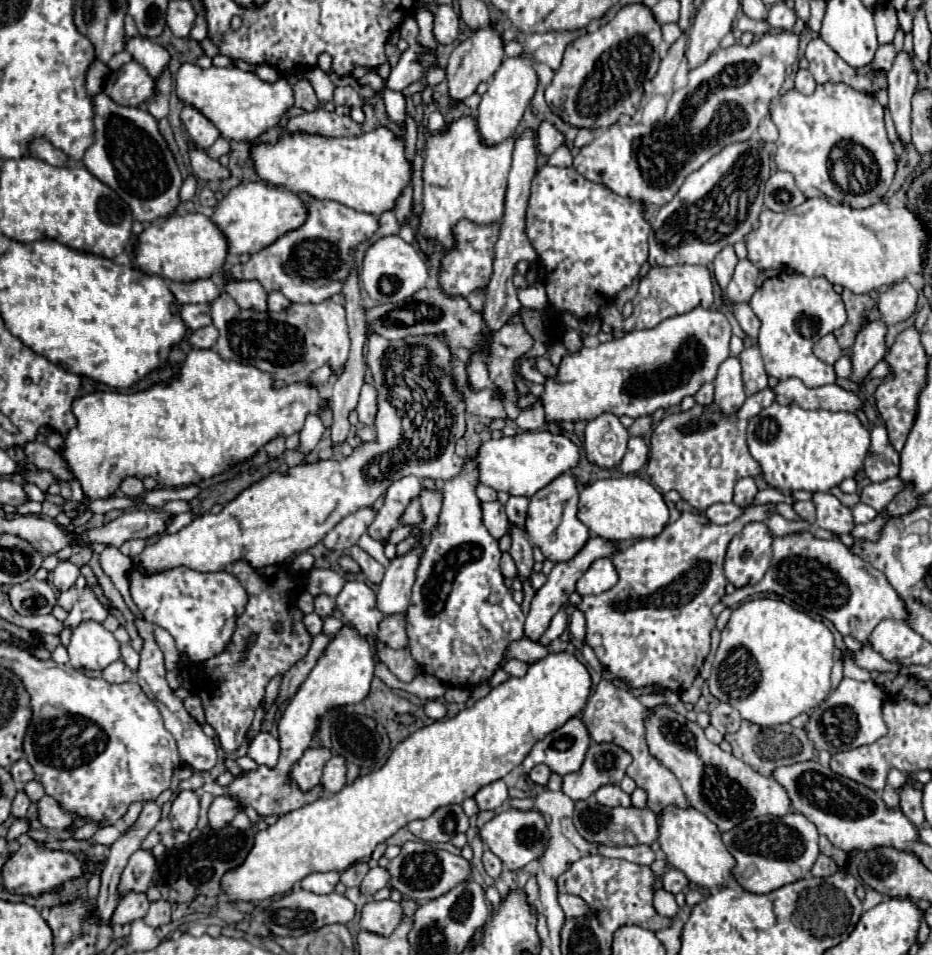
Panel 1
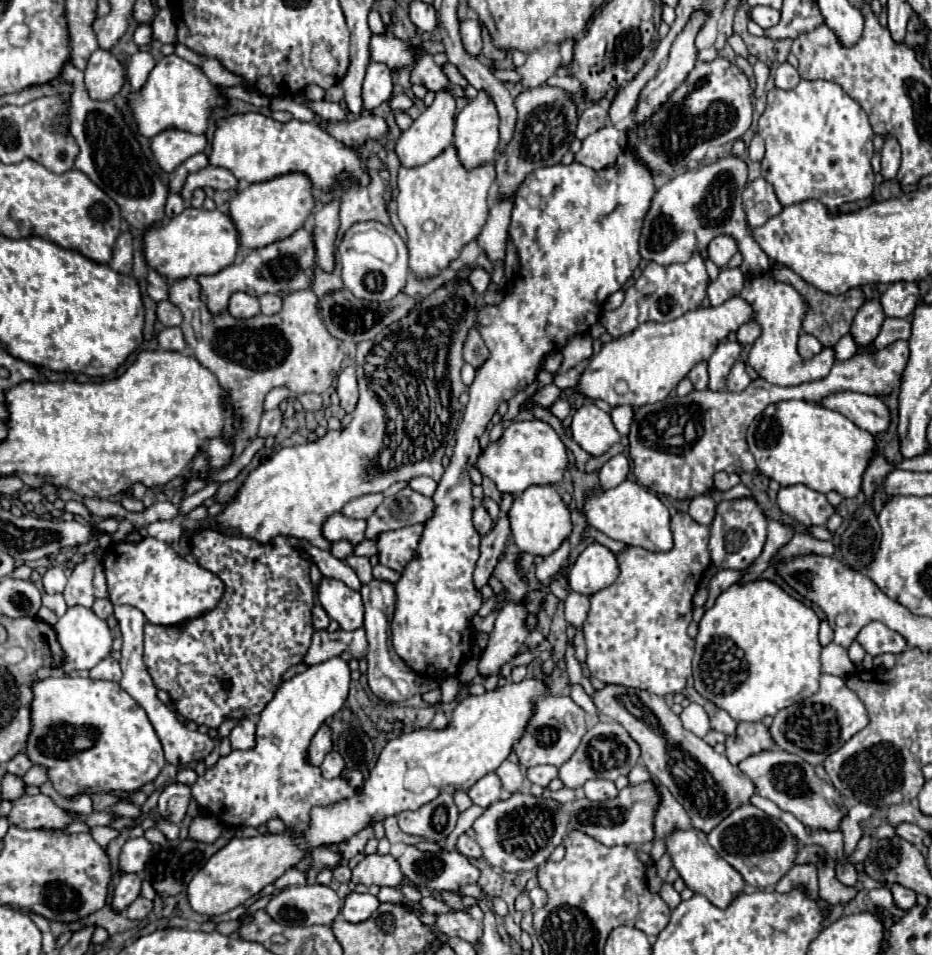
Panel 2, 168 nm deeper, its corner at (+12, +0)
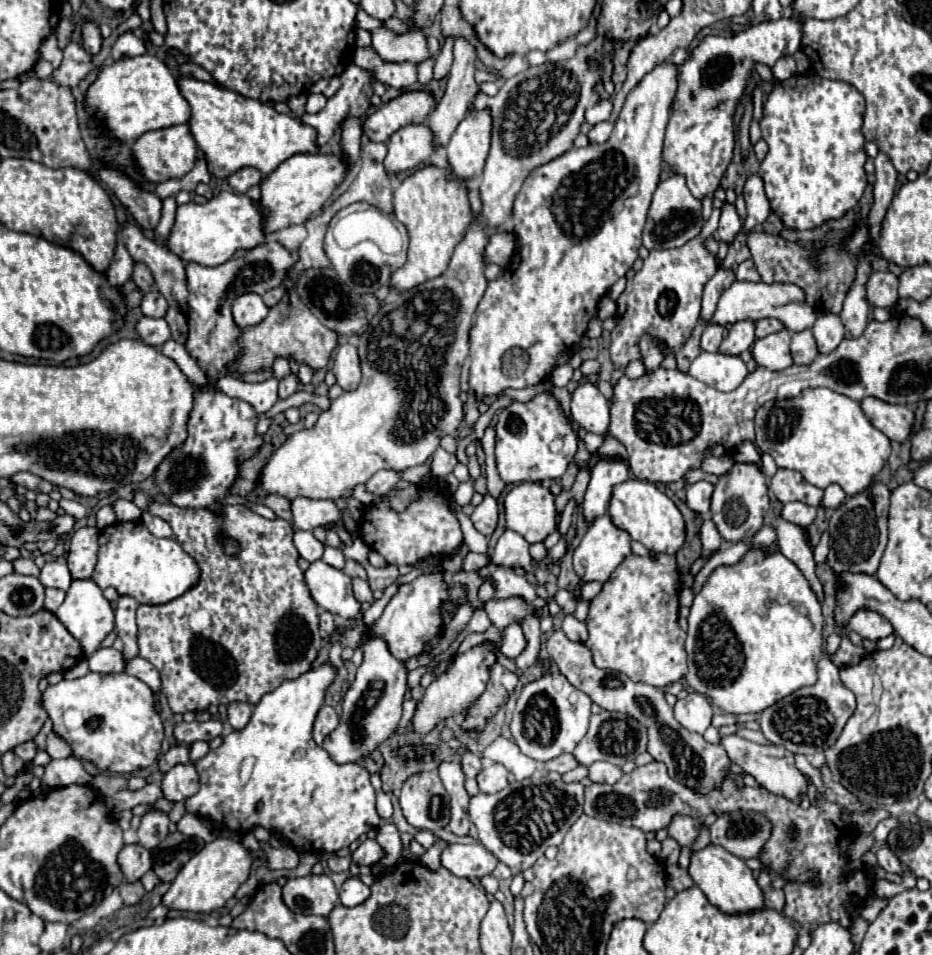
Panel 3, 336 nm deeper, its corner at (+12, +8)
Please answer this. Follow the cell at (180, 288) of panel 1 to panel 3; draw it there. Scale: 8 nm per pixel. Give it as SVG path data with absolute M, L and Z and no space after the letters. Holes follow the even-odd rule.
M135 264L133 270L133 282L137 284L137 288L141 292L149 292L153 288L153 274L149 272L149 268L145 264Z

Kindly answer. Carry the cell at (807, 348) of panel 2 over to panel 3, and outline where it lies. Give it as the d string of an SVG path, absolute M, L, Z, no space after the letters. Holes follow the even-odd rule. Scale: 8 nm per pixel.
M811 330L795 332L791 338L791 356L795 364L811 364L817 356L817 344Z

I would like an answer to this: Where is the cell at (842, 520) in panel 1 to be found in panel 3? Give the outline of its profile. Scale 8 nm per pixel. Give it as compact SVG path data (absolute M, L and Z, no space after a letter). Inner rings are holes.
M779 468L777 474L771 478L771 492L779 502L803 502L813 508L821 506L823 490L809 484L799 472Z

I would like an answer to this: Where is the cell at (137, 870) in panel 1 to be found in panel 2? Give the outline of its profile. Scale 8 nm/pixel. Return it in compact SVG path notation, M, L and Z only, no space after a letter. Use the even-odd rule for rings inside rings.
M141 836L141 838L129 838L121 850L121 858L119 858L119 866L123 872L137 872L141 874L145 868L145 862L149 858L153 844Z

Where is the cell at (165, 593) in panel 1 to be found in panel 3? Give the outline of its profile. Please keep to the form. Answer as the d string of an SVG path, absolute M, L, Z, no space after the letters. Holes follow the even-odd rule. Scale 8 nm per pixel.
M141 520L115 522L99 534L99 560L93 570L99 588L115 588L139 604L167 604L197 584L197 562L183 552L175 538L155 538Z

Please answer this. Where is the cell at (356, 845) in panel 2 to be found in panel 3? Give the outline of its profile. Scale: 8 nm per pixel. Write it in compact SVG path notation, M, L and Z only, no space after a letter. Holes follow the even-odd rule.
M329 662L325 664L319 664L319 666L313 666L309 668L307 672L303 672L299 678L293 678L293 680L285 680L277 690L265 694L259 704L255 706L253 710L253 716L249 720L249 724L243 728L243 730L233 730L229 732L225 738L223 738L223 744L215 750L209 750L207 756L203 756L201 760L195 762L195 770L199 774L199 792L193 794L191 798L185 800L185 806L187 806L187 812L195 814L195 816L203 816L203 818L209 818L215 826L223 826L223 828L229 828L229 830L251 830L251 828L265 828L265 830L279 830L285 838L285 842L289 846L293 846L295 850L301 850L301 852L337 852L345 846L351 846L361 834L367 834L371 828L377 828L381 818L377 814L377 808L375 808L375 788L371 786L369 782L369 772L361 766L361 764L343 764L343 766L337 766L331 762L329 754L319 748L313 738L311 738L311 728L313 728L313 722L315 722L315 716L319 712L319 708L323 706L323 700L325 700L325 694L327 694L327 688L333 684L333 680L337 678L337 668L331 666Z

